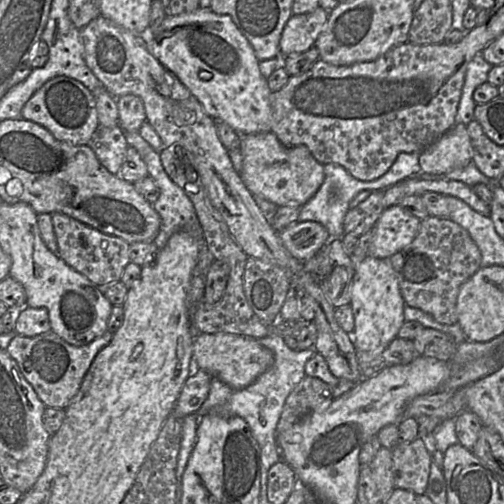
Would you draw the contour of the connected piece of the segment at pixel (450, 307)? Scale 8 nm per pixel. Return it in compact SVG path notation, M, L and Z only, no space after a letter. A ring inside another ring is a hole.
M429 215L420 221L415 239L389 259L396 273L405 304L422 310L441 324L453 325L457 322L456 303L460 287L481 268L482 257L478 246L463 227L449 218Z

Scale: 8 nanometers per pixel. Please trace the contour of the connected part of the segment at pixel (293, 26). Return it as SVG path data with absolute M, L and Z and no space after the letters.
M321 6L307 14L292 14L281 34L281 57L303 53L315 46L318 36L325 28L328 15Z

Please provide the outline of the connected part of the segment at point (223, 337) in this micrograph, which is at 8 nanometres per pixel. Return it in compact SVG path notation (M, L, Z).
M222 332L197 333L193 339L193 360L195 368L207 371L233 390L242 390L273 365L274 355L257 339Z

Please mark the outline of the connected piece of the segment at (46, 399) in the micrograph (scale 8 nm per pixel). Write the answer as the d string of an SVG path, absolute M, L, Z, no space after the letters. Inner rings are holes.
M107 330L102 336L84 346L74 346L63 340L56 333L49 331L34 337L16 335L7 346L6 352L17 362L22 376L31 384L39 399L47 407L65 409L77 394L82 381L94 358L101 349L112 340L113 333Z

